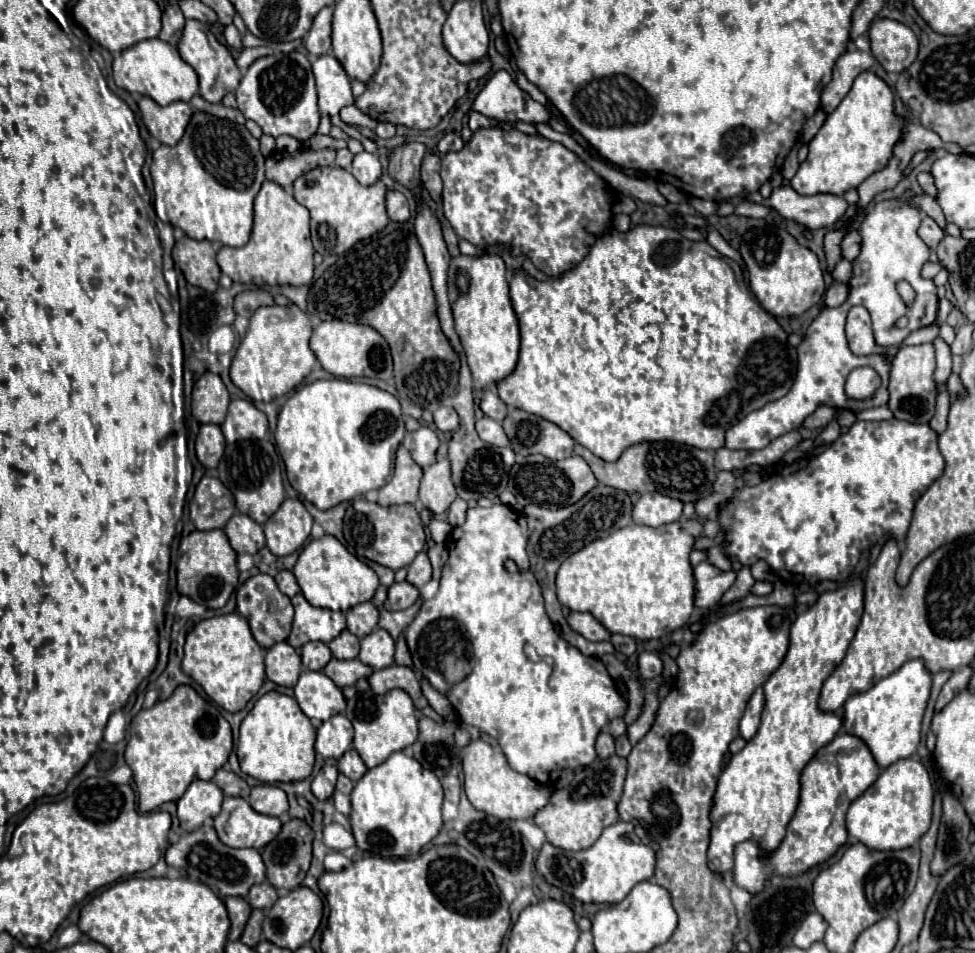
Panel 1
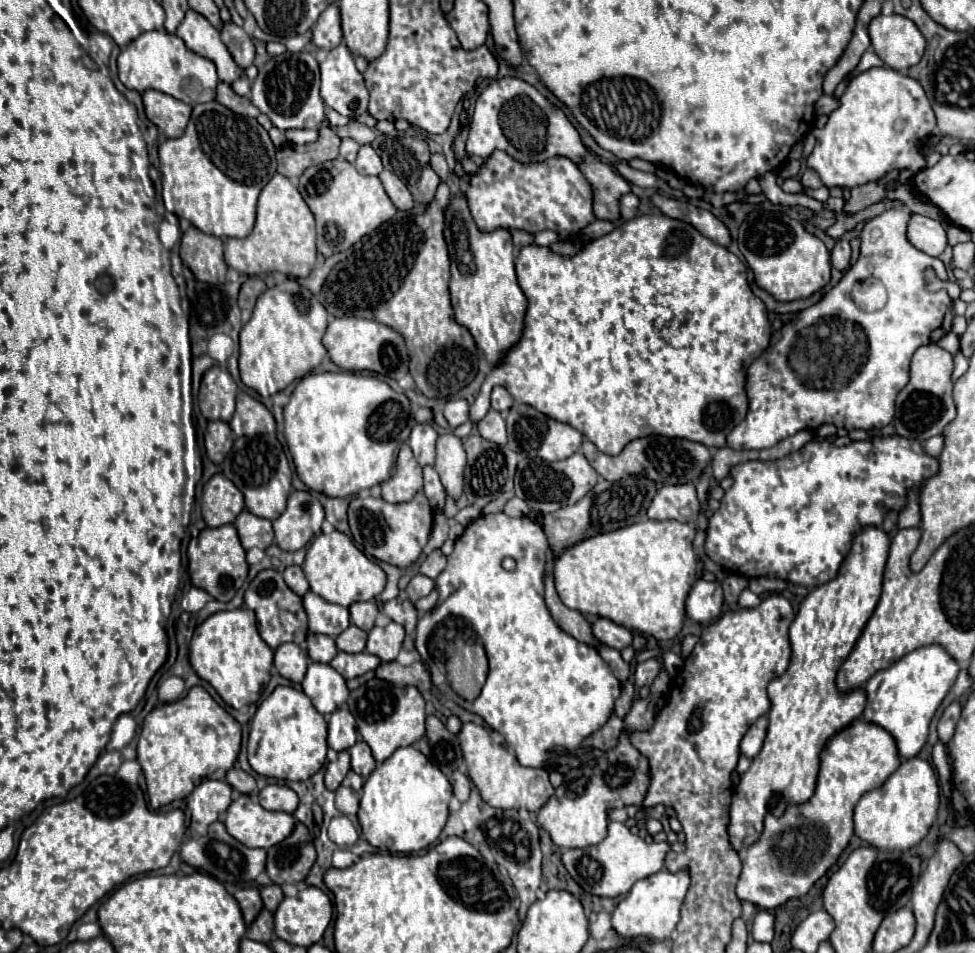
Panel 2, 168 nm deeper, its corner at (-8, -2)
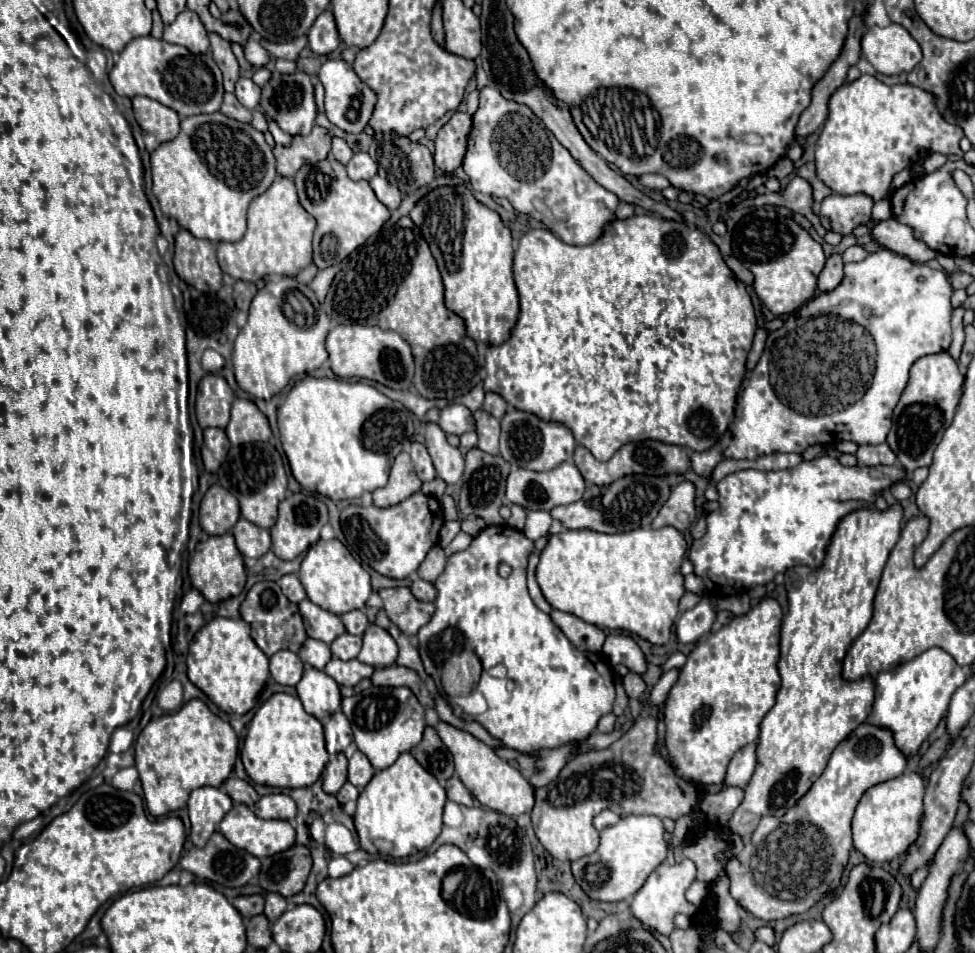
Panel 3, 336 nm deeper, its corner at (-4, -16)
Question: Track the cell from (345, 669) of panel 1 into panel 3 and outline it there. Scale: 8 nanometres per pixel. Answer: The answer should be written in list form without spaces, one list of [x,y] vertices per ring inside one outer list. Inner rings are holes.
[[[339,658],[329,660],[329,664],[325,666],[325,672],[339,684],[339,686],[355,686],[359,684],[363,678],[371,678],[371,674],[375,672],[373,666],[363,664],[359,660],[349,660],[343,662]]]

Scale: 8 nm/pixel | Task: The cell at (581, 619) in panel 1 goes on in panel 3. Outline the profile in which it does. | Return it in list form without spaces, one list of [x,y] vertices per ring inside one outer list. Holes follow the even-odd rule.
[[[607,634],[603,644],[603,656],[609,664],[625,664],[631,672],[643,674],[647,670],[647,660],[637,646],[637,642],[627,634]]]

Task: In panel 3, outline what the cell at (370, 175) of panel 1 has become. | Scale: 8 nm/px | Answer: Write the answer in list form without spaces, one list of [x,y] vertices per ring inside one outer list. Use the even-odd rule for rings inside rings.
[[[357,152],[347,164],[347,174],[351,180],[371,180],[377,174],[377,164],[371,160],[369,154]]]

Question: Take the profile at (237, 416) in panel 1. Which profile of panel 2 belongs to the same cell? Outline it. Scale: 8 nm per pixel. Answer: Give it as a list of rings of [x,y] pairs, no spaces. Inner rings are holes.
[[[245,392],[237,394],[237,408],[229,424],[237,436],[275,432],[273,414],[259,400]]]

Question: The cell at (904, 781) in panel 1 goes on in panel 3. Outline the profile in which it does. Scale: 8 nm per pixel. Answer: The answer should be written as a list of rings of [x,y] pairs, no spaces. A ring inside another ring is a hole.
[[[905,772],[893,780],[869,788],[859,800],[853,816],[853,846],[867,860],[889,862],[907,852],[919,836],[919,820],[923,818],[925,782],[917,772]]]

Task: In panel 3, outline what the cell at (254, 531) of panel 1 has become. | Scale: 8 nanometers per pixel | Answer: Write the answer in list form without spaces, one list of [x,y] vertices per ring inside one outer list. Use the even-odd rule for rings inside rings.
[[[239,518],[239,522],[233,526],[231,534],[237,540],[237,548],[247,558],[261,558],[271,548],[269,530],[255,526],[253,522]]]

